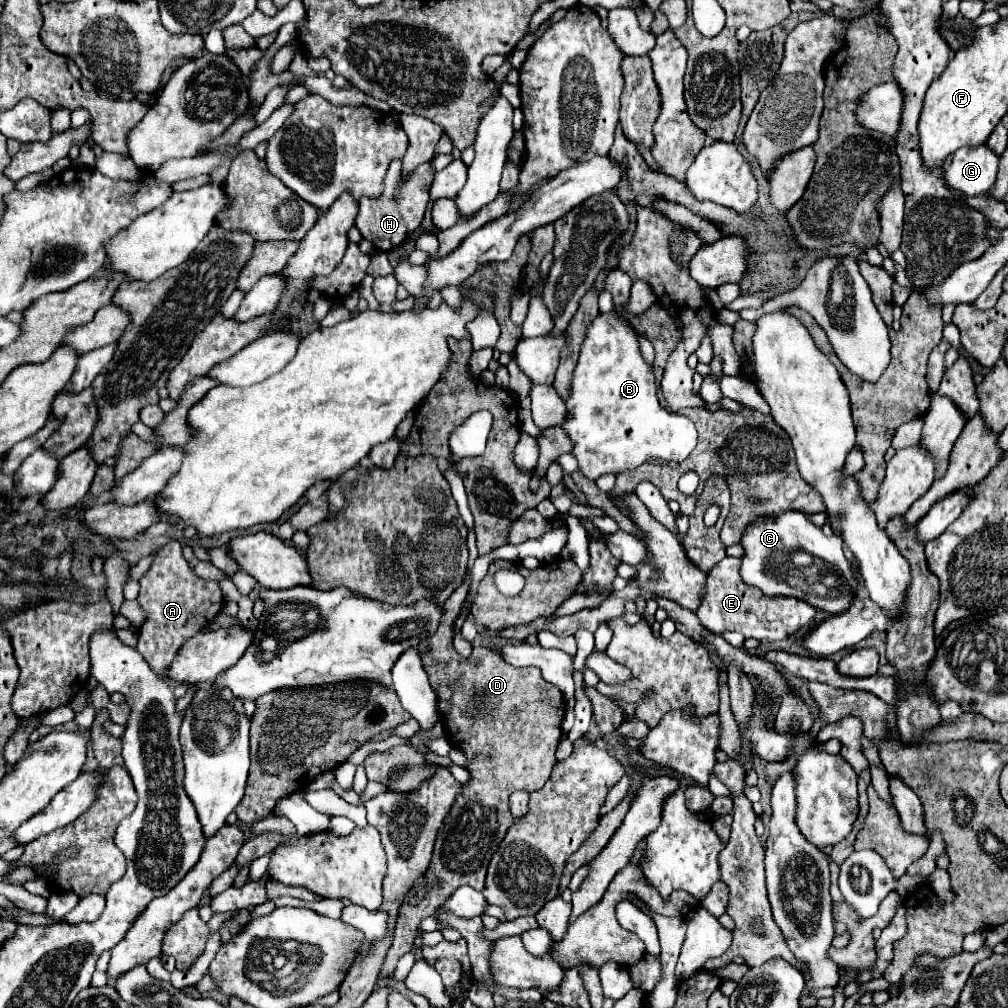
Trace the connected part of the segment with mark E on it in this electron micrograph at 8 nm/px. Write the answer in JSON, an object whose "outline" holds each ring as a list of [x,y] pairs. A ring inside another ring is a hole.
{"outline":[[[725,557],[707,573],[705,591],[701,593],[701,603],[695,611],[705,629],[715,635],[729,629],[741,631],[745,637],[753,637],[759,641],[781,641],[813,621],[817,611],[805,601],[799,601],[795,597],[765,597],[759,589],[743,585],[739,577],[739,565],[741,559]]]}

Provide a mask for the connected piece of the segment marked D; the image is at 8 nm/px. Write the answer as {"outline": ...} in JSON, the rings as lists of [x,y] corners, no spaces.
{"outline":[[[465,579],[465,585],[461,585],[441,605],[443,615],[441,615],[437,633],[433,633],[425,641],[421,641],[417,645],[417,651],[419,651],[423,669],[429,675],[429,683],[431,683],[433,691],[437,693],[439,713],[441,713],[441,723],[443,723],[445,735],[455,747],[459,747],[465,753],[465,757],[467,757],[465,769],[469,771],[471,781],[461,785],[461,793],[457,795],[449,815],[443,821],[443,827],[437,833],[433,859],[429,863],[429,869],[425,871],[425,875],[421,879],[417,879],[413,883],[413,889],[411,889],[413,893],[417,893],[423,887],[427,887],[429,891],[419,901],[419,905],[405,903],[401,907],[401,915],[399,915],[399,921],[397,921],[397,927],[395,927],[393,945],[391,945],[389,953],[387,953],[381,977],[391,975],[395,971],[395,965],[401,959],[401,955],[411,951],[413,939],[417,935],[419,921],[425,919],[425,917],[431,917],[435,913],[435,909],[441,907],[453,895],[453,891],[457,887],[469,885],[469,887],[473,887],[477,891],[481,891],[485,887],[487,865],[489,865],[493,853],[497,851],[499,843],[503,841],[507,829],[513,825],[513,817],[511,817],[511,811],[509,811],[509,795],[517,790],[525,790],[531,793],[543,789],[543,785],[549,779],[549,773],[551,773],[553,765],[557,763],[555,749],[557,749],[557,743],[561,739],[559,725],[561,725],[561,721],[565,717],[565,709],[567,709],[561,689],[555,687],[553,683],[547,683],[541,677],[541,671],[537,667],[517,669],[517,667],[505,663],[501,657],[497,657],[497,653],[493,653],[491,649],[473,649],[469,659],[461,657],[453,647],[453,631],[455,631],[455,619],[461,613],[465,595],[467,595],[467,579]]]}

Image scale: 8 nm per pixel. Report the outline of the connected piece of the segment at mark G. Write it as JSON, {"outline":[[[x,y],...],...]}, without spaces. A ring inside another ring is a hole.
{"outline":[[[979,145],[977,149],[957,149],[943,175],[945,185],[967,197],[983,195],[993,187],[997,177],[997,161],[999,157],[989,153],[985,145]]]}

